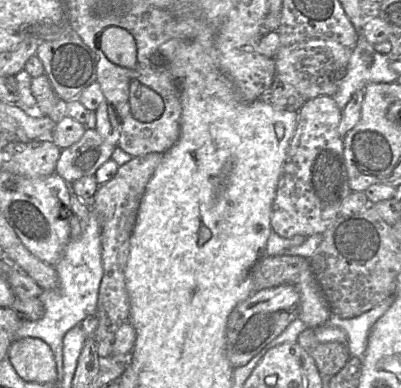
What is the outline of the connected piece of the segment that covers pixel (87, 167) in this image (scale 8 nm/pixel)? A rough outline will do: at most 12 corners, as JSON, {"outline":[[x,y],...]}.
{"outline":[[94,129],[62,149],[55,172],[71,184],[94,176],[115,146]]}

